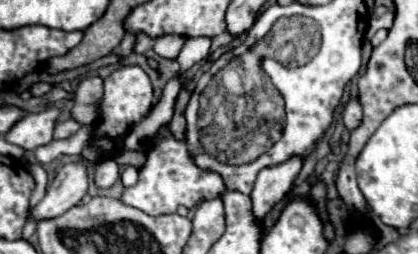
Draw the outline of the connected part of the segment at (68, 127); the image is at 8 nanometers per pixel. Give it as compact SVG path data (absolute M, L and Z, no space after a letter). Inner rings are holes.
M67 119L67 121L61 121L55 125L55 131L53 131L53 139L67 139L71 137L73 133L77 133L81 129L81 125L73 119Z

